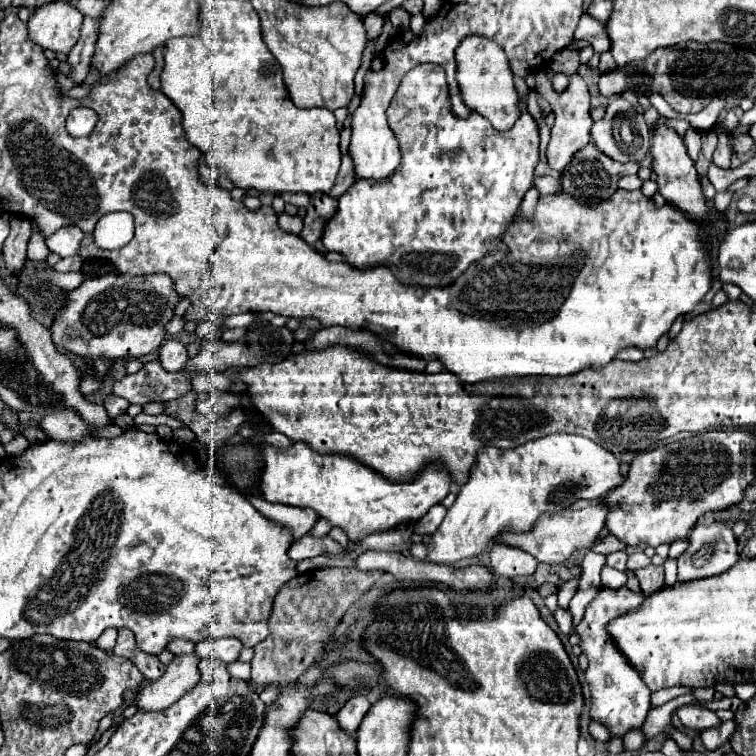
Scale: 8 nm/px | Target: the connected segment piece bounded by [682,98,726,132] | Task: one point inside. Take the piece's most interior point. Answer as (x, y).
(706, 120)

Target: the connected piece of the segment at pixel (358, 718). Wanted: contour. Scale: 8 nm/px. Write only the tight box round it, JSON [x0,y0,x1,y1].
[336,696,370,734]

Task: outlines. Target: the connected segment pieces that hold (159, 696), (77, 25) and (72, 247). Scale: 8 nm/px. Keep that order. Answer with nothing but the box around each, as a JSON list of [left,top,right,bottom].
[[136,654,200,710],[28,2,84,54],[46,226,82,258]]

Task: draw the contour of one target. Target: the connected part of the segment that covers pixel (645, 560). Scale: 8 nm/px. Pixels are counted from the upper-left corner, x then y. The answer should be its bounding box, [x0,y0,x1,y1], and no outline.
[626,550,650,570]

